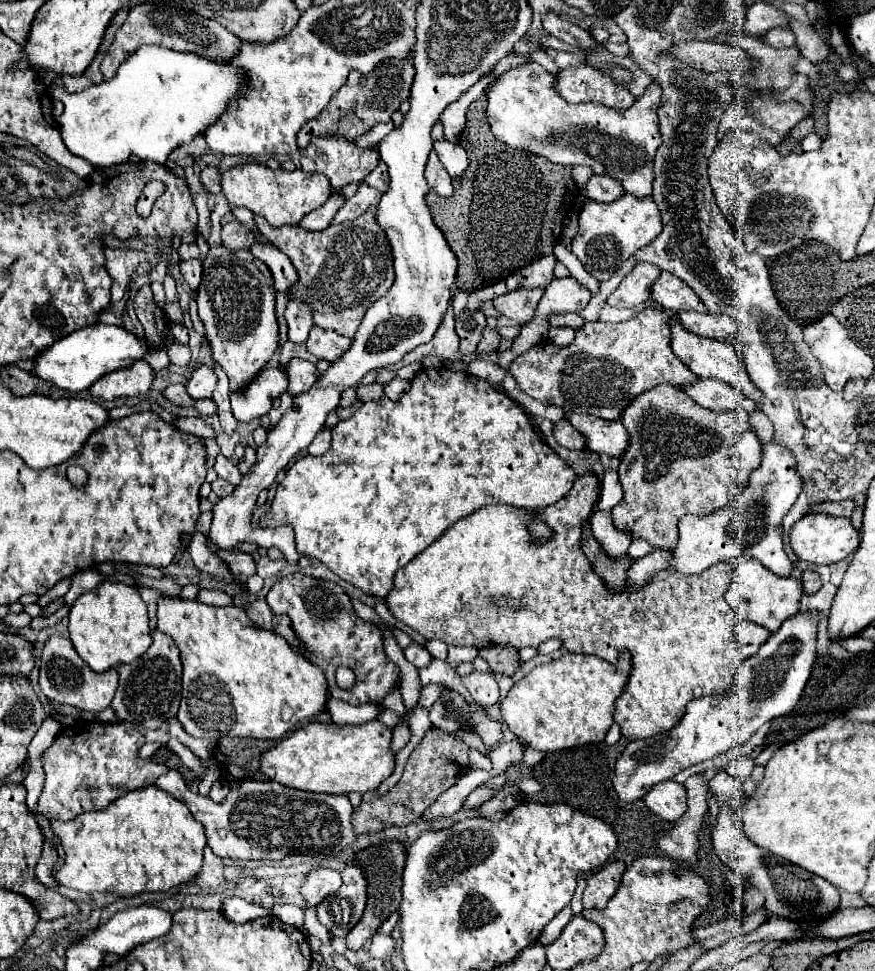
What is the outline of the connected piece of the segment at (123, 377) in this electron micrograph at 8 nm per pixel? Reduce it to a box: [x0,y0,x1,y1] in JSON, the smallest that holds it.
[90,360,156,400]

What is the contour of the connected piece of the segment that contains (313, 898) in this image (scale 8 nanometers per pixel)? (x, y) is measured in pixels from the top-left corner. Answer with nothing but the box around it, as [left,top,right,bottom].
[302,868,342,908]

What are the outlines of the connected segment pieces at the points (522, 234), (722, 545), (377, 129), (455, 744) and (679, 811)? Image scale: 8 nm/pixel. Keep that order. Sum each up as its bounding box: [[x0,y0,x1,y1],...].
[[426,96,578,290],[670,440,804,576],[352,120,394,148],[352,728,468,834],[644,780,686,822]]

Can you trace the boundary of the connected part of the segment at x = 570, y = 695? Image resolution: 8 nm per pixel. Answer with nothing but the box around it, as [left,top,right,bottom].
[500,652,630,752]

